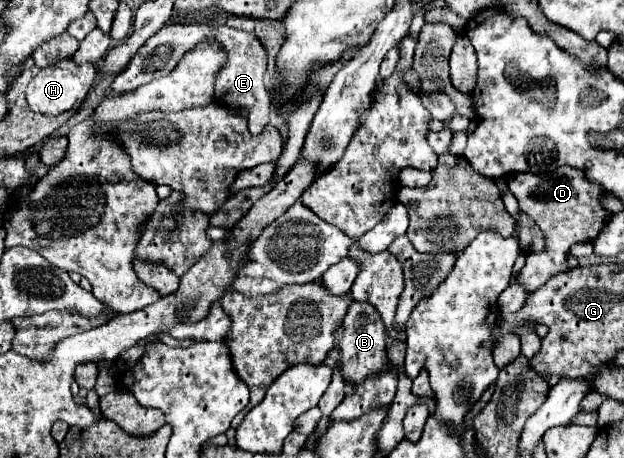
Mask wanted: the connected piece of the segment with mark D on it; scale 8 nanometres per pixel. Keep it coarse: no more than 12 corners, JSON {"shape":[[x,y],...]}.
{"shape":[[572,167],[512,173],[520,211],[548,249],[526,255],[532,293],[566,271],[574,243],[592,241],[604,191]]}

